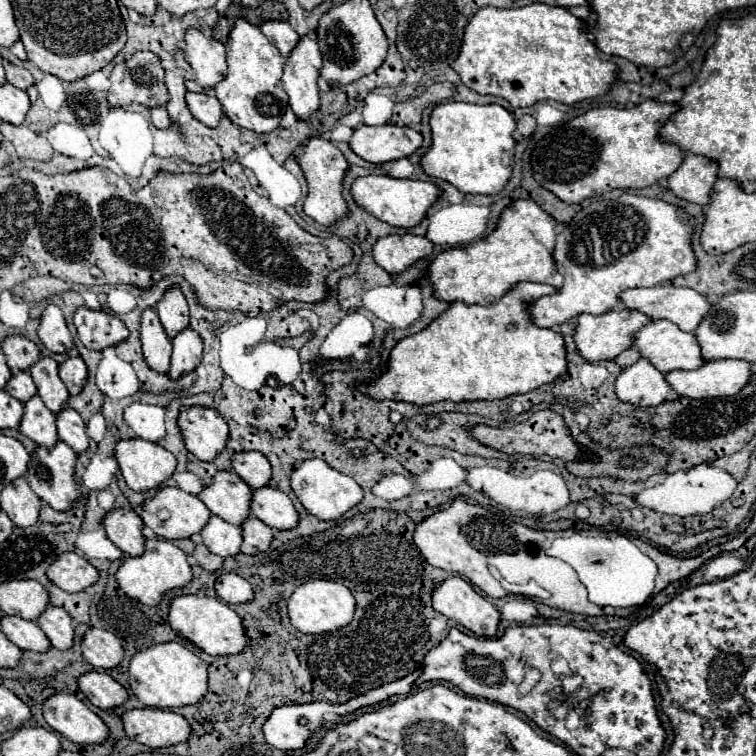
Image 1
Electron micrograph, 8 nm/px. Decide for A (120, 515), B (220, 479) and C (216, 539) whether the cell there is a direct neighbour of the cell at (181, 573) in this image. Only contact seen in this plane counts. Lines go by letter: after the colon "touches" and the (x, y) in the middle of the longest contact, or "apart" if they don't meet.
A: touches (141, 554)
B: apart
C: apart

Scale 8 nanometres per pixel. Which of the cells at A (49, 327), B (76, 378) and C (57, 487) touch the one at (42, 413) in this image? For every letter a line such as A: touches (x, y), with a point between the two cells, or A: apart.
A: apart
B: apart
C: touches (48, 447)

